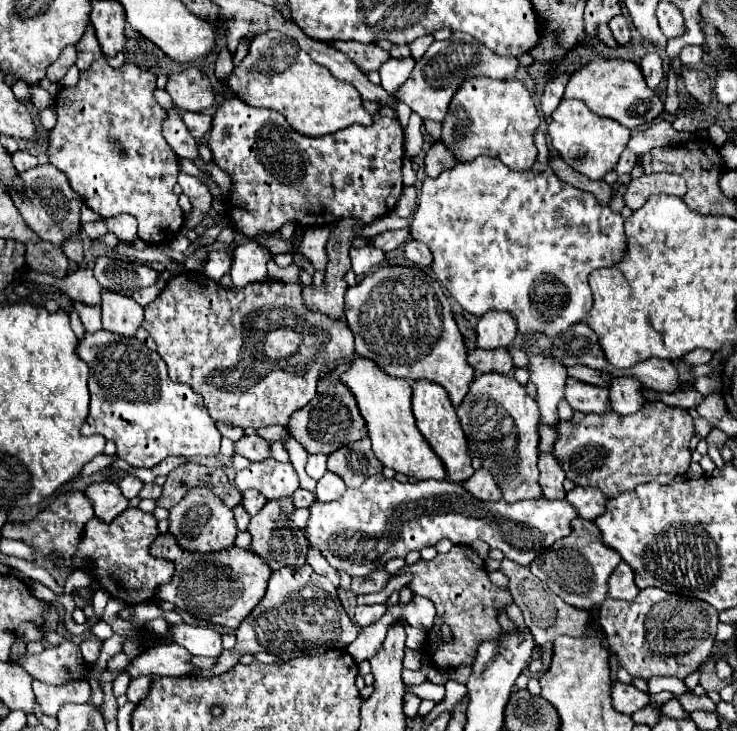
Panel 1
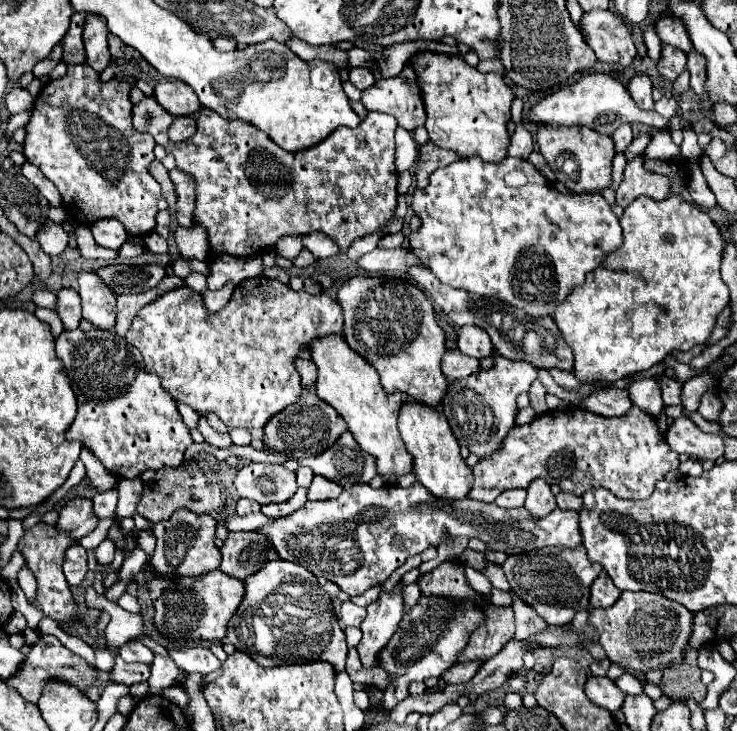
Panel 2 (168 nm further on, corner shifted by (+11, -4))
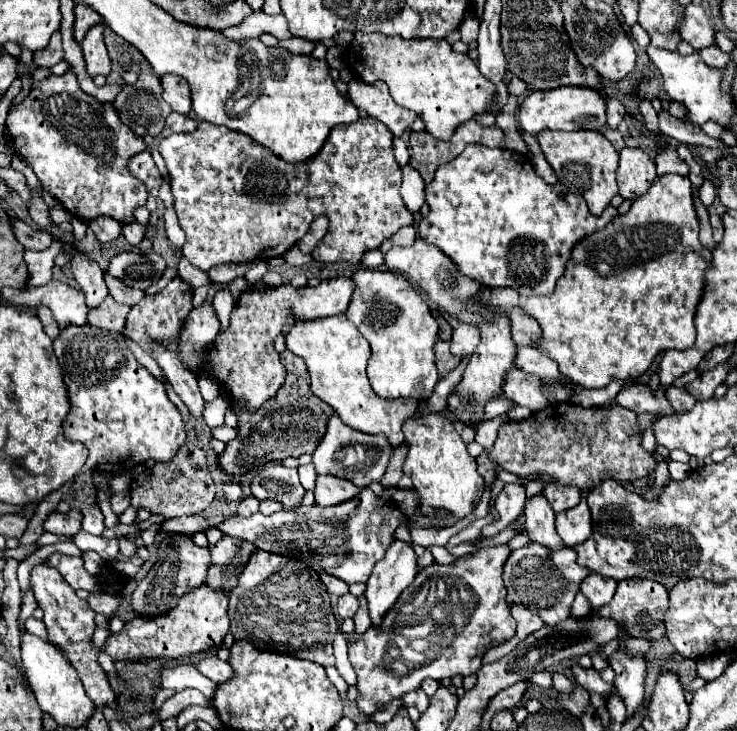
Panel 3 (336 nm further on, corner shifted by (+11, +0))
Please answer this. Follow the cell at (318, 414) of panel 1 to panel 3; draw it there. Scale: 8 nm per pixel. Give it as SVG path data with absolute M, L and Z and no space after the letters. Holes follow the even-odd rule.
M281 352L281 362L287 368L287 378L275 398L265 402L255 414L239 414L239 436L225 444L225 450L219 454L219 464L229 474L245 474L245 470L263 466L267 462L281 462L287 456L299 458L301 454L313 454L325 436L327 422L333 416L331 406L317 400L309 388L309 372L305 370L303 358L297 358L293 352Z

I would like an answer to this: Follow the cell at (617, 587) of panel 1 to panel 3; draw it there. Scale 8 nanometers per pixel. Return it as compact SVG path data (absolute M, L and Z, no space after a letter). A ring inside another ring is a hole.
M593 572L581 584L581 592L587 596L587 600L591 602L591 606L595 610L605 606L607 602L611 602L615 588L617 588L617 582L613 578L605 578L605 576L593 574Z

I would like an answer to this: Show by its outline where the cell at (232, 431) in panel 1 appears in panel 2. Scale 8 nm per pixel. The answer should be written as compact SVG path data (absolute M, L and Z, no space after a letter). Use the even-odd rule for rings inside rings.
M175 400L175 404L177 404L177 408L179 408L179 414L181 414L183 422L185 422L189 428L197 428L197 416L195 416L195 412L191 410L191 406L187 406L187 404L179 402L179 400Z

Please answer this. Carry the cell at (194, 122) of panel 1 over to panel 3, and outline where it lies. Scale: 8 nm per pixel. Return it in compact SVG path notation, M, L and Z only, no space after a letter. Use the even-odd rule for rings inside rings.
M171 112L169 118L165 120L165 128L163 128L163 136L171 136L175 132L193 132L197 128L197 122L191 116L183 116L177 112Z

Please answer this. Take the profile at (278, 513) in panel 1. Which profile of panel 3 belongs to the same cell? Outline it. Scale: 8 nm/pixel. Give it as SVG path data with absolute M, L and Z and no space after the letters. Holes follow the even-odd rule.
M223 536L211 550L211 566L209 566L209 576L207 584L211 588L219 588L223 592L231 592L233 586L237 584L237 576L245 568L245 562L255 554L257 548L253 544L239 540L239 538L229 538Z

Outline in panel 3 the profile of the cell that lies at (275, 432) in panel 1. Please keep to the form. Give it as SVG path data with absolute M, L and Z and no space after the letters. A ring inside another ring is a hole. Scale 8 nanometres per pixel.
M219 396L217 400L213 402L207 402L205 404L205 422L209 428L217 428L217 426L223 426L225 424L225 412L229 408L229 402Z

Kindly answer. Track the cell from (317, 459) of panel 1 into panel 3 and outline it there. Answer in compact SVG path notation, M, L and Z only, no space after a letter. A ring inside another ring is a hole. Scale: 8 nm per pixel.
M311 464L307 466L299 466L299 480L301 480L301 486L305 490L313 490L315 488L315 478L317 478L317 472Z

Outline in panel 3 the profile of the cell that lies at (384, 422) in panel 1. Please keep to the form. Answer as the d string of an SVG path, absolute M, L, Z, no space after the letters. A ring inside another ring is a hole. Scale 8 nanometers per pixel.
M343 314L313 322L295 322L285 336L285 344L293 354L305 360L311 374L311 392L327 402L347 426L365 434L383 434L391 448L399 448L405 442L401 422L417 414L417 402L413 398L383 400L373 394L367 376L369 342Z

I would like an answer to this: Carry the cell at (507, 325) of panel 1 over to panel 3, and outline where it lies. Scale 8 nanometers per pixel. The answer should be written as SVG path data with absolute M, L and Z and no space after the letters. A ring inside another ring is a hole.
M461 322L455 330L453 330L453 338L451 338L451 352L459 358L473 354L473 350L477 348L477 344L481 342L481 334L479 334L479 326L475 324L465 324Z

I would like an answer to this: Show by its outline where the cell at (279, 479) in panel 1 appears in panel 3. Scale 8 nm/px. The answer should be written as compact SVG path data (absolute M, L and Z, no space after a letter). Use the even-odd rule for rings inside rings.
M265 464L255 470L251 478L251 494L259 500L277 500L285 508L299 506L305 488L297 478L297 468L285 468L281 464Z

